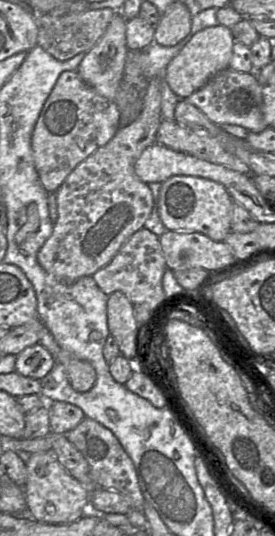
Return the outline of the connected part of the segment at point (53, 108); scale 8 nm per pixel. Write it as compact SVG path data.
M77 71L61 73L44 103L31 138L34 165L48 195L55 193L81 162L107 144L120 127L121 115L115 101L98 94Z

